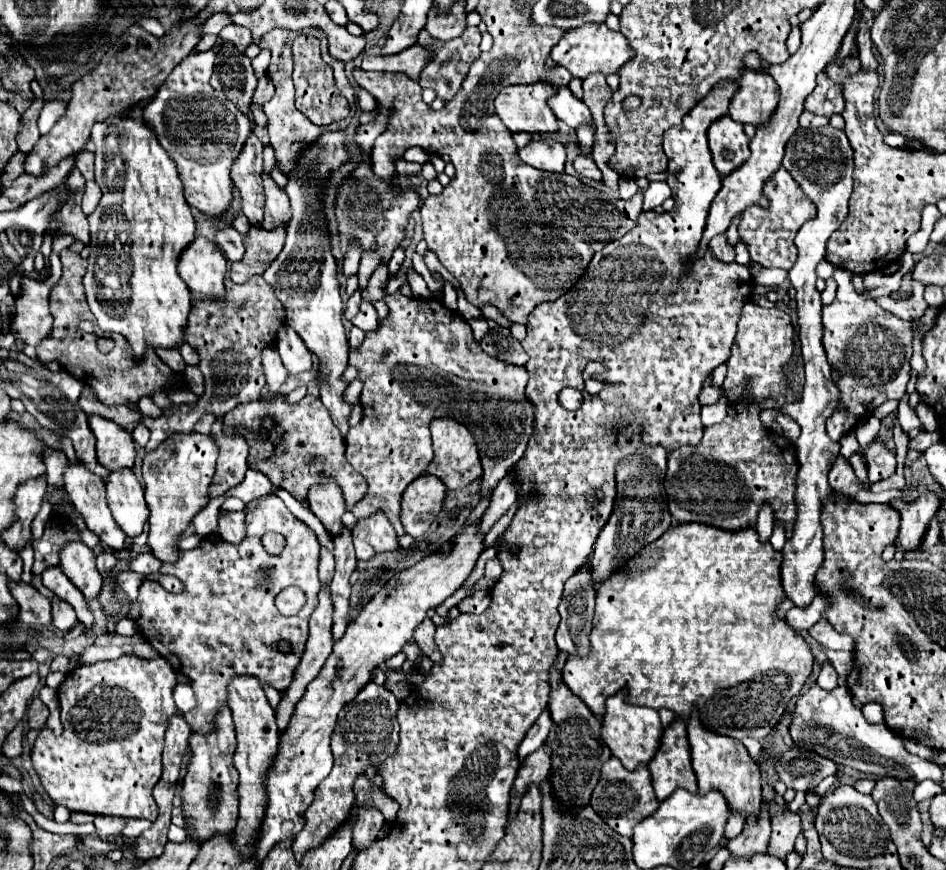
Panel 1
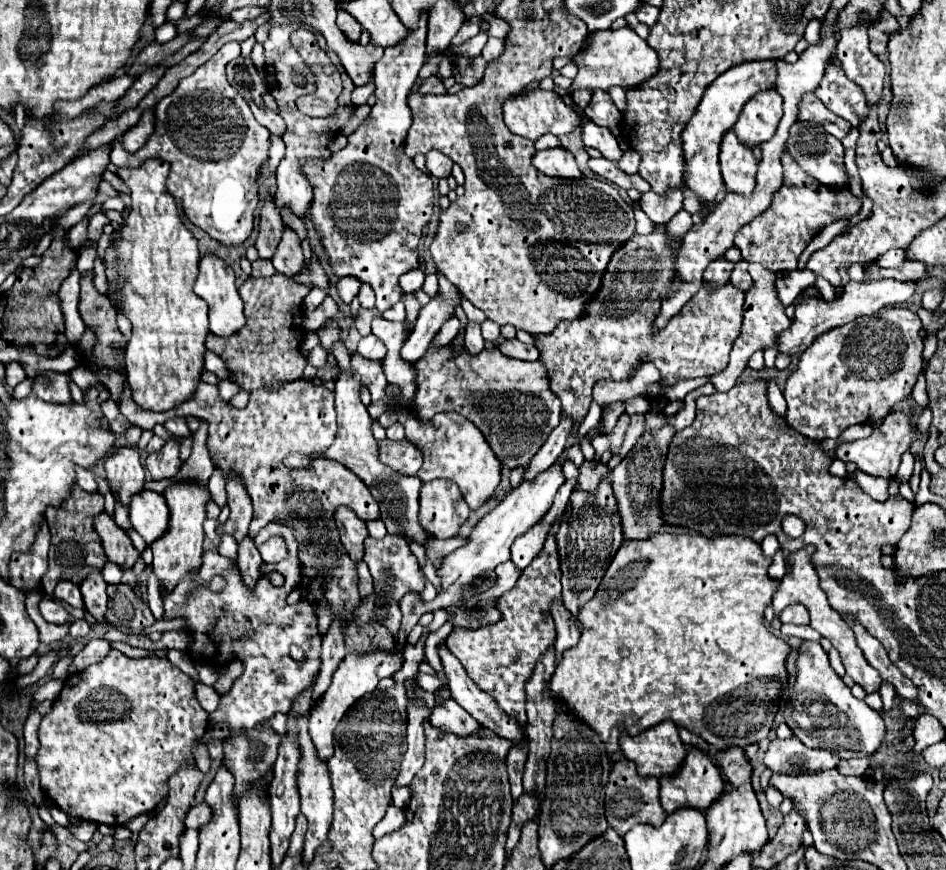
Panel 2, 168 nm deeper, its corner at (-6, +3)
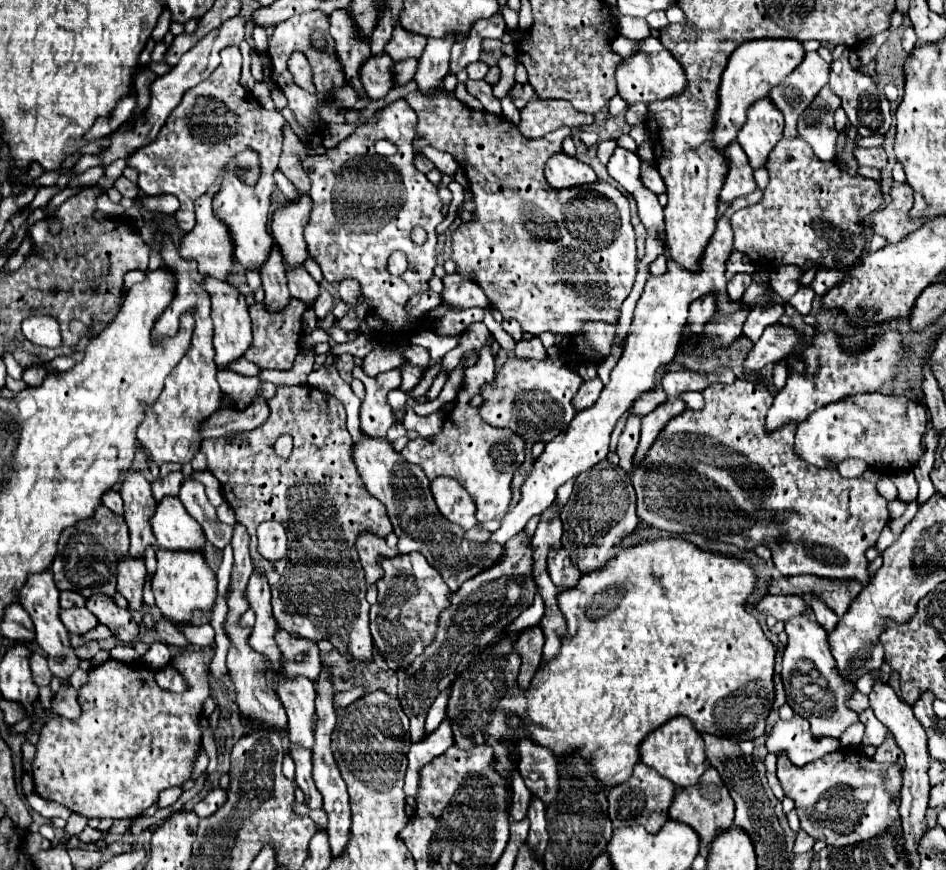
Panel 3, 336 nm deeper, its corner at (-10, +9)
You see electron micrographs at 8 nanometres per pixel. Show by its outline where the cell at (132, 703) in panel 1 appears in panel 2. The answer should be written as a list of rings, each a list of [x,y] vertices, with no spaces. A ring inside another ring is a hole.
[[[112,650],[102,662],[92,664],[90,668],[86,668],[82,672],[74,672],[72,676],[68,676],[60,696],[56,698],[56,702],[50,710],[50,714],[46,714],[42,718],[42,724],[40,724],[40,730],[38,730],[40,750],[36,754],[36,762],[38,762],[38,768],[40,768],[40,788],[48,798],[52,798],[58,804],[58,808],[62,808],[72,818],[104,822],[108,826],[122,826],[128,820],[132,820],[140,814],[158,810],[162,806],[162,800],[168,792],[166,780],[184,762],[190,762],[194,758],[192,756],[192,746],[206,732],[206,728],[208,728],[208,712],[198,704],[198,700],[194,696],[194,682],[178,666],[172,666],[166,658],[128,658],[122,652]]]

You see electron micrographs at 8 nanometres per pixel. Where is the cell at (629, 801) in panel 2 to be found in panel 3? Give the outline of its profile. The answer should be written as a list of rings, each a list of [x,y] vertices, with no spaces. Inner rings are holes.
[[[638,762],[634,768],[634,774],[620,786],[614,786],[608,792],[608,816],[614,824],[614,828],[622,828],[622,826],[644,826],[650,834],[656,834],[664,822],[668,820],[668,808],[670,802],[674,800],[676,794],[676,786],[662,778],[656,770],[650,770],[650,766]]]

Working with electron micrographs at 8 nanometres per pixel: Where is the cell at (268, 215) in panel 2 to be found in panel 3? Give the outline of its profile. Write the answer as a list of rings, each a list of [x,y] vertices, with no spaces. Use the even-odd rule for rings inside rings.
[[[278,246],[272,248],[270,258],[260,270],[262,288],[264,288],[264,306],[266,310],[282,310],[286,302],[290,302],[290,292],[286,286],[286,270],[282,264],[282,254]]]

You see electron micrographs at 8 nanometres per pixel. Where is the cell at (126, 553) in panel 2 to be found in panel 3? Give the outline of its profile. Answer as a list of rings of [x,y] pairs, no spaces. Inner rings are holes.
[[[124,558],[118,562],[118,592],[128,600],[128,608],[140,612],[144,608],[142,590],[146,582],[146,566],[138,558]]]

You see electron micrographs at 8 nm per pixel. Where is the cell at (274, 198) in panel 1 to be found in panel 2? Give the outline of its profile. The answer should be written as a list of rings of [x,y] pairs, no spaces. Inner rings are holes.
[[[284,226],[278,250],[272,256],[272,264],[274,264],[274,268],[278,272],[282,272],[286,276],[298,274],[302,264],[304,264],[304,254],[302,254],[302,248],[300,248],[300,238],[298,238],[298,234],[290,226]]]

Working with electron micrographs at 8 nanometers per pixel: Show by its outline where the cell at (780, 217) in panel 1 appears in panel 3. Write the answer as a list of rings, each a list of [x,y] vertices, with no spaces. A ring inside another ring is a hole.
[[[782,138],[772,150],[766,168],[770,174],[770,184],[764,190],[762,202],[732,214],[734,248],[746,254],[758,268],[778,268],[792,264],[800,270],[844,270],[858,264],[866,248],[862,224],[868,214],[884,204],[880,184],[872,178],[850,176],[836,162],[818,162],[818,158],[814,158],[814,152],[810,150],[810,146],[806,146],[806,142],[802,142],[802,138]]]

